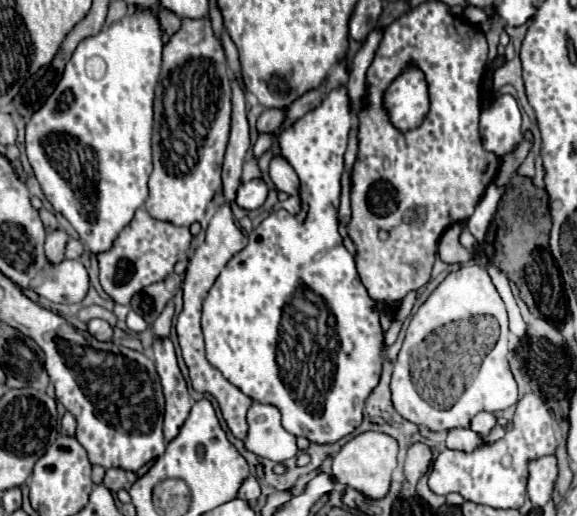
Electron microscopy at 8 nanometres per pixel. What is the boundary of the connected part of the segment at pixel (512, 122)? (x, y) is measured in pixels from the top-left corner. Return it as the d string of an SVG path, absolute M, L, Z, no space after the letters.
M510 94L500 96L496 104L486 108L480 116L480 134L484 148L496 156L512 152L522 140L520 124L522 114L518 102Z

